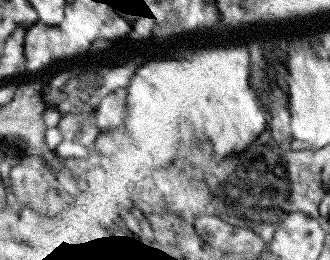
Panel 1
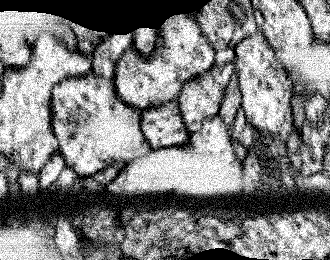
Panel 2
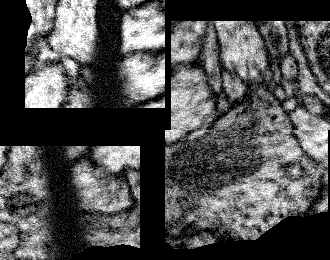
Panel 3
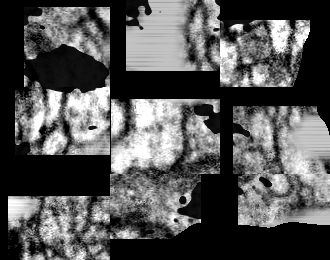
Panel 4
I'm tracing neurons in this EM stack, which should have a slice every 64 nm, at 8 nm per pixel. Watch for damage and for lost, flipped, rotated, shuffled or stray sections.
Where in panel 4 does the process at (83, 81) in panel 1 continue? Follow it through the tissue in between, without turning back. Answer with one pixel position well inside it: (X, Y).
(43, 98)

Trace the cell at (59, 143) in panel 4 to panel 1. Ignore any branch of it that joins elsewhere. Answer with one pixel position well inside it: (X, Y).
(111, 113)

